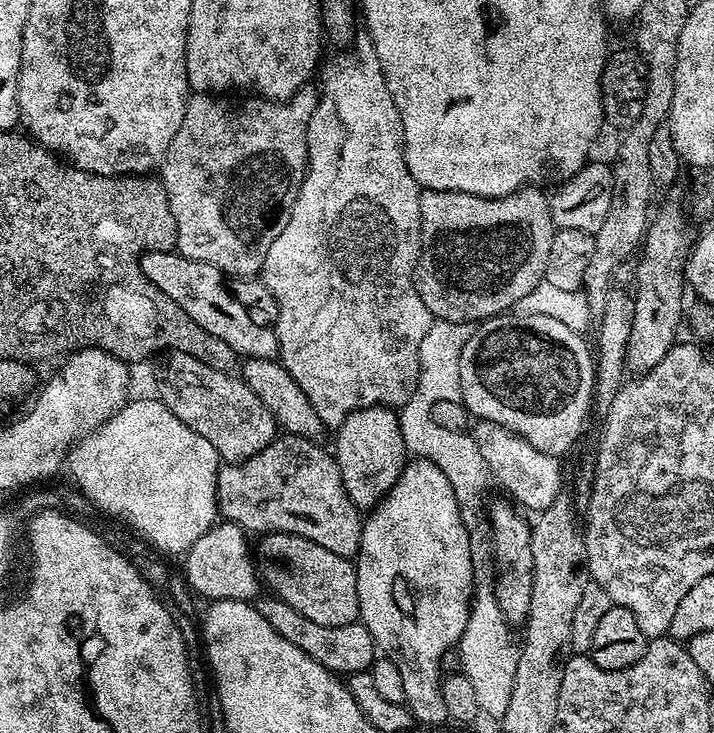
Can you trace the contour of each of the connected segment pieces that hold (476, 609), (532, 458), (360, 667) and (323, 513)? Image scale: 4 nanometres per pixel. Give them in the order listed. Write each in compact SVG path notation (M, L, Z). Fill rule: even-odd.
M477 583L472 597L470 618L466 622L466 630L462 630L458 653L460 652L459 667L474 685L478 706L485 717L502 717L506 714L506 706L510 706L510 690L514 690L518 644L517 641L512 641L512 632L508 628L511 628L510 621L498 606L493 585Z
M476 420L474 426L476 429L471 429L470 435L478 446L478 454L482 454L486 462L491 479L495 483L497 480L521 509L539 514L562 495L563 488L560 487L564 484L564 476L560 473L561 461L557 457L534 450L526 438L506 430L506 426L498 426L498 422Z
M261 595L255 601L256 609L278 634L305 650L322 666L337 674L366 672L378 658L378 649L370 630L365 624L355 622L346 626L322 626L312 622L305 615L298 614L289 603L270 595ZM264 596L264 597L263 597Z
M291 434L277 435L265 448L239 464L225 463L216 474L216 506L219 515L229 524L236 524L245 533L285 532L310 538L310 542L326 547L333 554L355 557L360 550L361 509L350 502L335 455L319 448L316 440Z

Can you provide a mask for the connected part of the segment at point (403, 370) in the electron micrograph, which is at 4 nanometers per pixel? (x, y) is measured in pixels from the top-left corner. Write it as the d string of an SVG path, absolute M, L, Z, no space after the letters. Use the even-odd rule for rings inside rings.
M336 50L332 57L325 59L318 68L318 99L316 109L308 123L308 171L300 187L298 198L290 210L290 222L286 222L286 230L274 238L270 250L266 250L264 264L259 275L278 302L278 318L275 322L276 337L280 343L278 359L284 369L302 386L302 392L318 410L318 418L322 418L325 429L335 430L352 412L360 408L369 408L375 404L399 410L408 403L414 394L416 383L420 377L420 347L422 338L426 338L426 330L430 330L433 317L426 310L426 302L416 289L416 259L420 256L420 193L422 191L416 179L410 174L404 157L404 131L402 118L398 114L398 106L394 106L394 98L384 81L375 55L359 56L356 52Z

